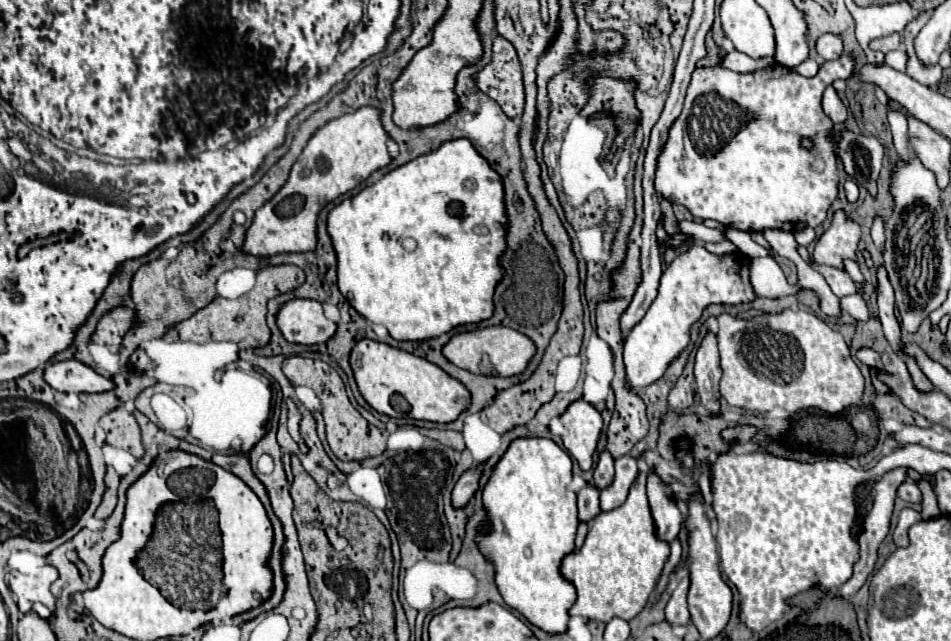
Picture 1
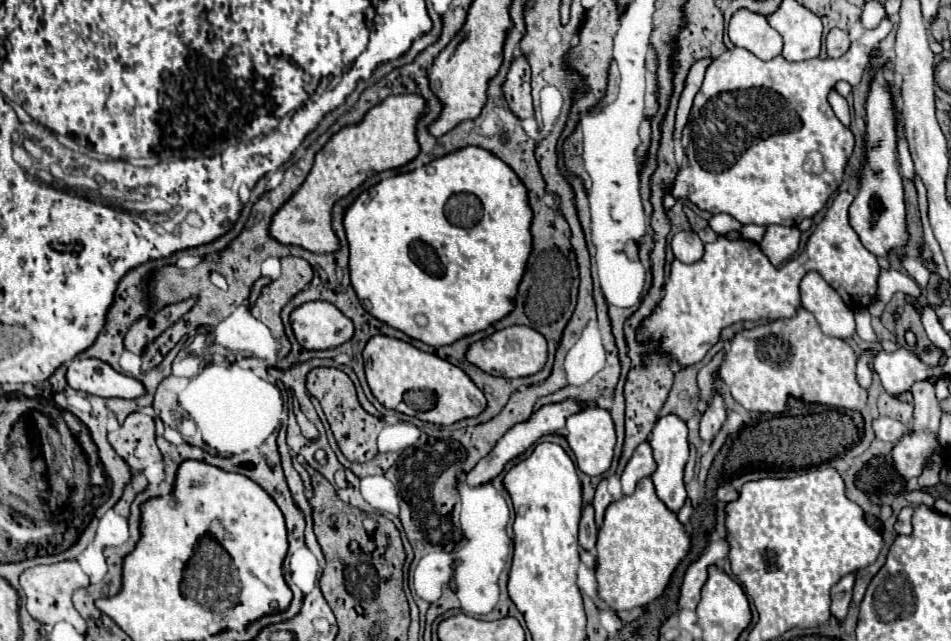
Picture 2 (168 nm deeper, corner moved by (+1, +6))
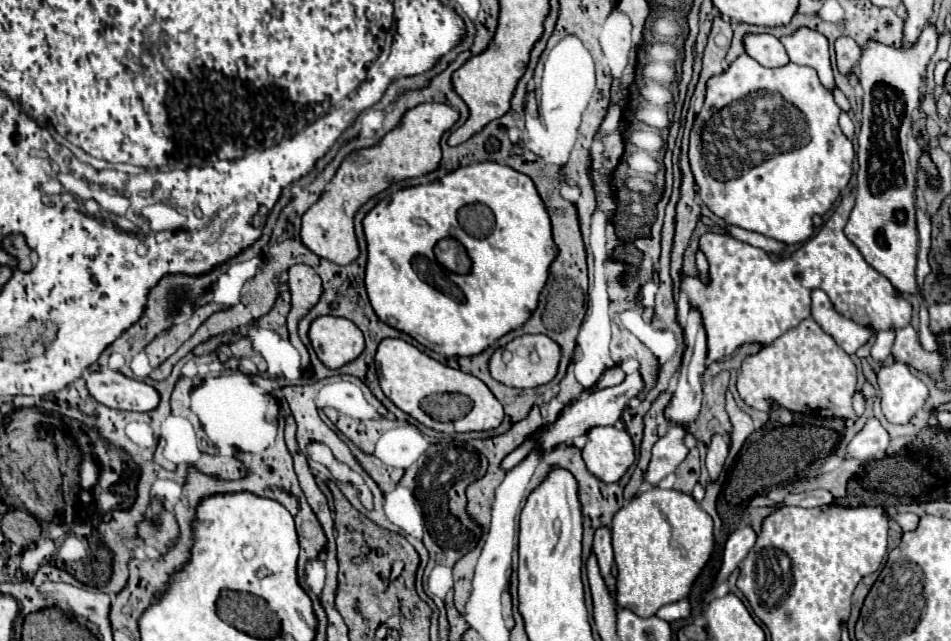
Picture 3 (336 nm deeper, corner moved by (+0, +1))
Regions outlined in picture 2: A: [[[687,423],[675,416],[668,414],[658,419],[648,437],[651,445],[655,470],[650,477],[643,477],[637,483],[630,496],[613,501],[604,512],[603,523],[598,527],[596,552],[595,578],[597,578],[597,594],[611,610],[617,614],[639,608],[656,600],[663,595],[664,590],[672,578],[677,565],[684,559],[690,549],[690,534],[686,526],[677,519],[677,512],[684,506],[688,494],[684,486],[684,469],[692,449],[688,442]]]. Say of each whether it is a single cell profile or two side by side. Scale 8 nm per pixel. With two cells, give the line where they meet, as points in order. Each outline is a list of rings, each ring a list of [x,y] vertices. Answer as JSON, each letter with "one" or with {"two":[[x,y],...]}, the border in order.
{"A":{"two":[[650,477],[654,493],[676,513]]}}

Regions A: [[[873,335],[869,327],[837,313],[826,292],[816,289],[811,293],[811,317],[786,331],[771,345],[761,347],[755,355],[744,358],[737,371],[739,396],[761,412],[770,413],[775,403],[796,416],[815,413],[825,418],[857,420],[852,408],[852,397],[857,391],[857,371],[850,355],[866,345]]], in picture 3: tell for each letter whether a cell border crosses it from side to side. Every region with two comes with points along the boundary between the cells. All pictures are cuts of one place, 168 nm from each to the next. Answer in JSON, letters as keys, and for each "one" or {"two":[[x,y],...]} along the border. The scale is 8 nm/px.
{"A":{"two":[[811,315],[829,335],[849,355]]}}

